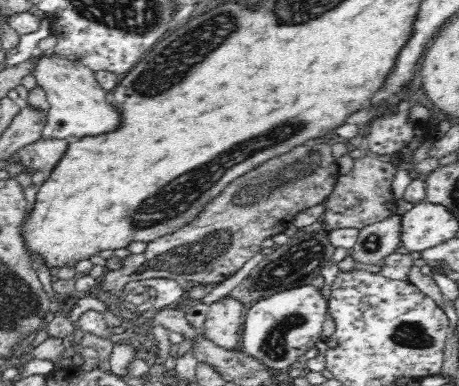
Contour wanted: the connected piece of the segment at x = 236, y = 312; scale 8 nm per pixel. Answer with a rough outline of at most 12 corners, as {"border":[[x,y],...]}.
{"border":[[229,294],[211,303],[207,340],[236,350],[245,310]]}

